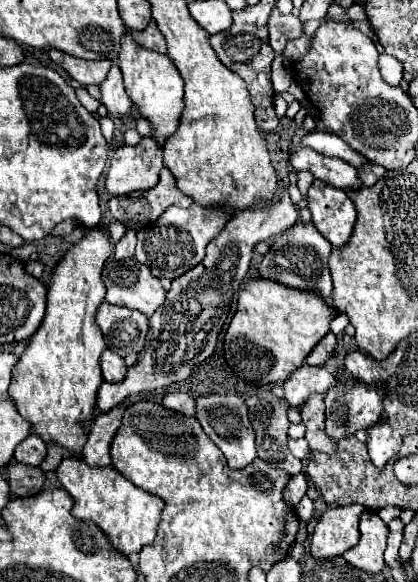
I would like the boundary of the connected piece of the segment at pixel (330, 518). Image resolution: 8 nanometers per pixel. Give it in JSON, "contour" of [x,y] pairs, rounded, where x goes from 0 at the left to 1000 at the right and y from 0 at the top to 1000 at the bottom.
{"contour":[[[828,868],[828,871],[789,871],[756,895],[751,916],[742,923],[742,950],[770,960],[818,954],[852,936],[861,926],[856,895],[871,881],[866,868]]]}

